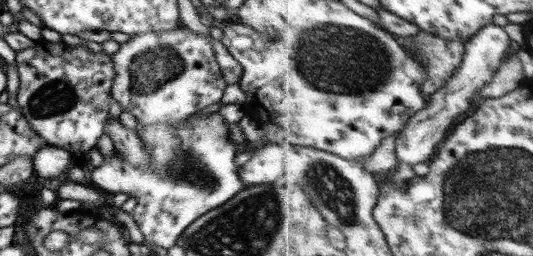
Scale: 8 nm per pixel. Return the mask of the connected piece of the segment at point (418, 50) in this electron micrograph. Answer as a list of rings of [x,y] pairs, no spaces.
[[[429,31],[408,37],[403,44],[426,66],[428,76],[423,92],[428,102],[462,67],[467,51],[467,43],[464,41],[448,41]]]

